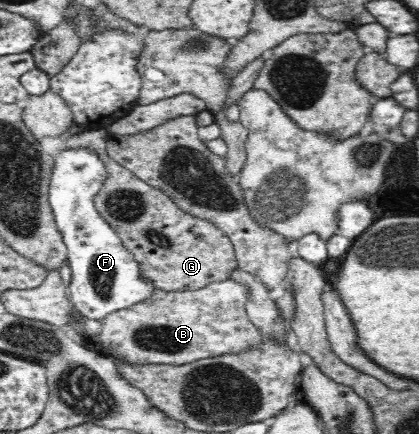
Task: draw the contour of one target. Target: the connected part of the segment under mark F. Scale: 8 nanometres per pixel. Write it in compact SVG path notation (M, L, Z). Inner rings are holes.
M80 146L63 150L54 159L55 167L48 189L49 204L67 246L73 272L68 295L75 311L88 320L101 322L113 312L160 296L162 292L141 276L141 268L135 258L94 207L94 198L107 179L107 165L101 156L87 146Z

